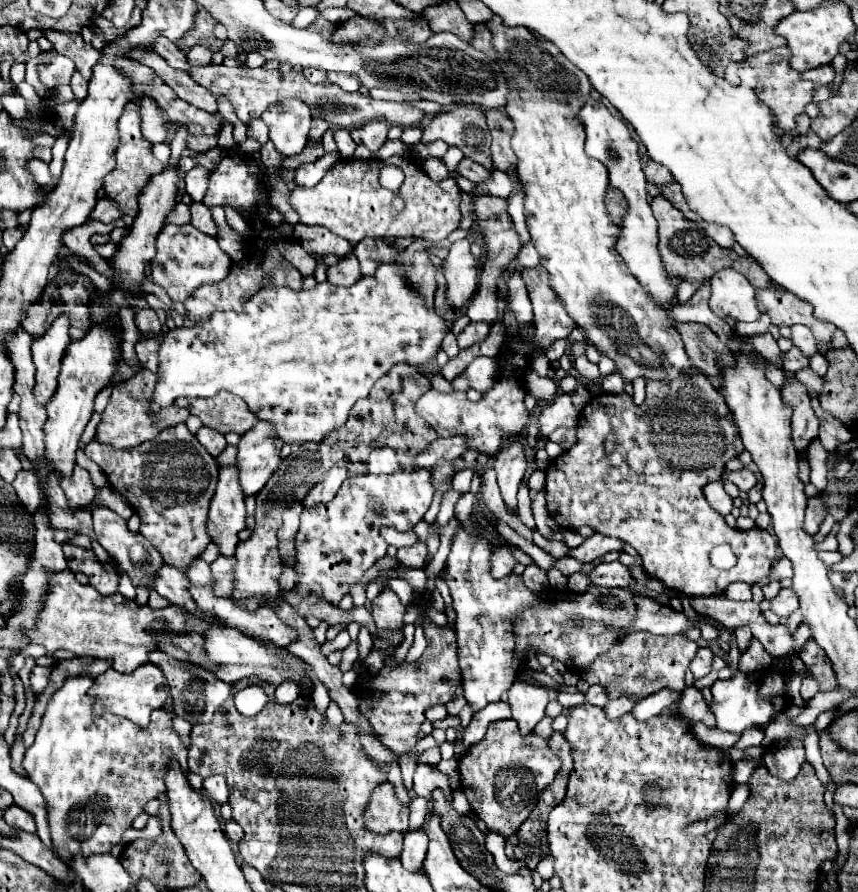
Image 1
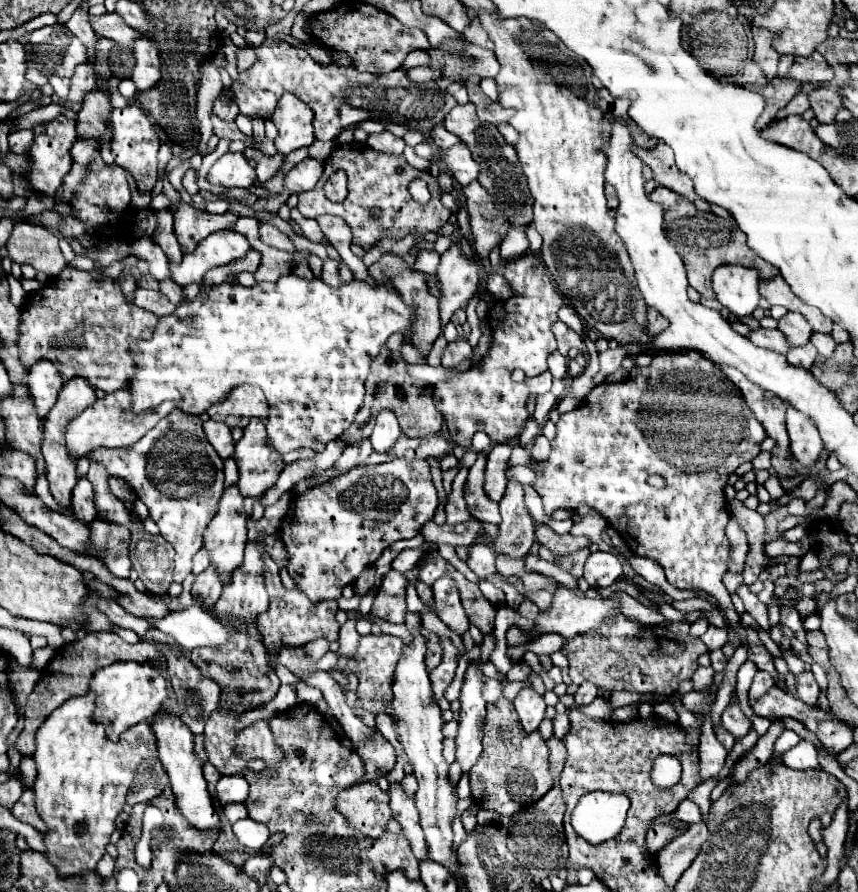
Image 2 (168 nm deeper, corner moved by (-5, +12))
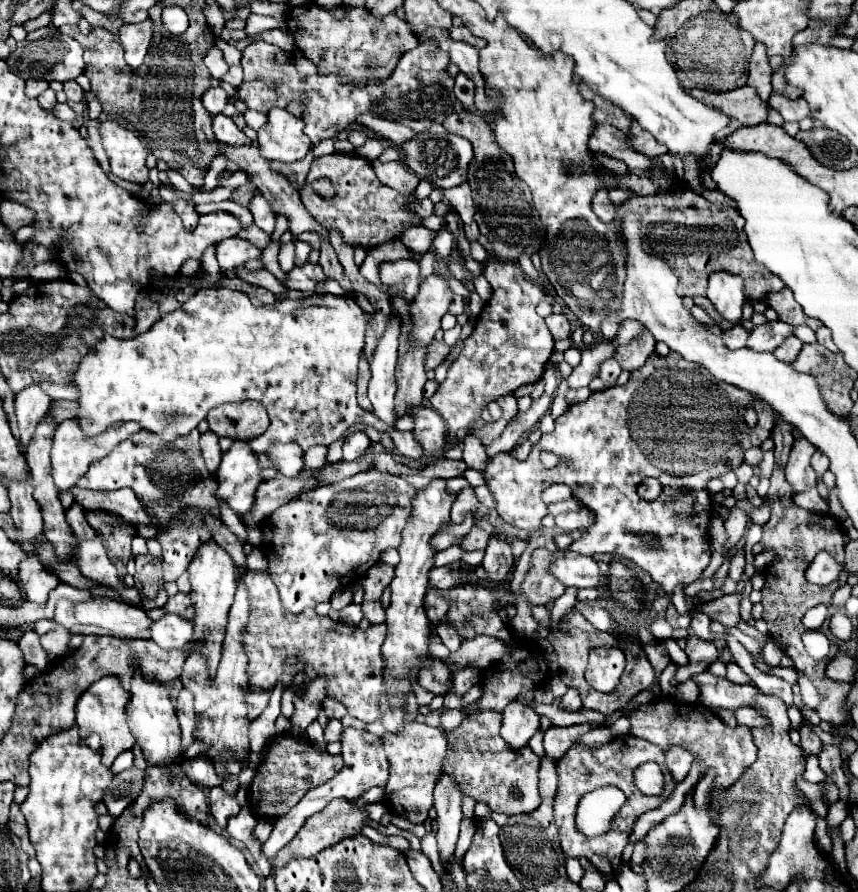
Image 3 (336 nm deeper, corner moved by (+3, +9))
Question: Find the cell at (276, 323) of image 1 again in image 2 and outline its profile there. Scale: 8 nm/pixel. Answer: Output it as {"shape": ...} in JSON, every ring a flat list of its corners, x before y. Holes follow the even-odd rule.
{"shape":[[294,273,282,275,276,283,260,281,254,287,216,285,210,293,198,295,190,303,182,303,168,317,158,321,154,337,132,343,138,371,130,379,132,407,140,413,158,407,162,401,176,401,184,413,204,413,206,405,222,401,234,387,256,385,264,391,270,415,266,431,270,443,280,453,298,447,322,451,328,441,342,435,362,407,364,381,370,363,394,333,410,339,416,307,406,305,392,283,366,283,352,279,342,287,330,287,322,279,302,279]]}

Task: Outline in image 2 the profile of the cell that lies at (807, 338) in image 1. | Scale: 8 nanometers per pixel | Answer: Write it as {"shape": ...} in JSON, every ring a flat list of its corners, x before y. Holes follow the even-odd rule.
{"shape":[[786,313,778,321,778,329,786,335,790,345,794,345,794,347,806,345,810,341,810,335,812,335,812,329,806,323,806,317,798,315,798,313]]}

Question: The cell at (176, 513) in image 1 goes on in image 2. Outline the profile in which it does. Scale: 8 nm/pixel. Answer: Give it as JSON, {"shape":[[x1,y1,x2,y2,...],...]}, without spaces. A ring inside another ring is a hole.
{"shape":[[174,411,174,415,162,419,154,429,150,429,142,441,138,441,132,447,120,447,120,449,108,449,108,447,98,447,94,451,90,451,90,459,102,463,110,475,124,479,130,489,136,493,136,497,140,501,144,501,144,505,150,511,150,517,154,519,154,523,160,529,160,535,172,543,176,557,174,557,174,581,182,583,186,579,186,575,192,571,192,557,200,551,202,543,202,533,206,529,206,525,210,523,210,519,214,517,216,509,218,509,218,499,224,491,224,485,198,485,198,481,208,483,212,479,216,479,214,475,218,473,218,479,222,477,222,459,220,455,214,455,216,451,212,449,212,445,206,445,208,439,202,431,202,425,196,423,194,415,186,415,182,411]]}

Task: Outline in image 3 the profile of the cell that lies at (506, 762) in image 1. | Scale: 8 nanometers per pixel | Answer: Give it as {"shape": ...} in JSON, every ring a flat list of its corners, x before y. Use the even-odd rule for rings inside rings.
{"shape":[[482,710,482,712,470,714,456,730,446,732,448,748,456,748,458,766,456,768,442,768,442,772,448,774,458,784,462,794,466,794,466,796,470,796,478,802,486,802,492,808,492,812,502,812,502,814,508,814,508,816,530,814,540,806,540,794,538,794,540,758,528,746,522,748,522,750,510,750,510,746,506,746,506,742,500,736,500,724,502,724,502,714,500,712]]}

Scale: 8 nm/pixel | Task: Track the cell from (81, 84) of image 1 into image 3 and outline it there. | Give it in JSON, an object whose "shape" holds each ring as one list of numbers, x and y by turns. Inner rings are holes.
{"shape":[[70,80,70,82,64,84,64,92,66,92,66,98,72,100,72,102,80,102,82,100,82,94,84,94,82,88,74,80]]}

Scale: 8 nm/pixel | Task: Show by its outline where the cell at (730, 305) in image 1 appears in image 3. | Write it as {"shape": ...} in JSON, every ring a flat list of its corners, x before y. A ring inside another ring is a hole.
{"shape":[[712,272,706,296,718,310,718,314,728,322,738,322,742,318,742,306,746,302,742,276,730,272]]}

